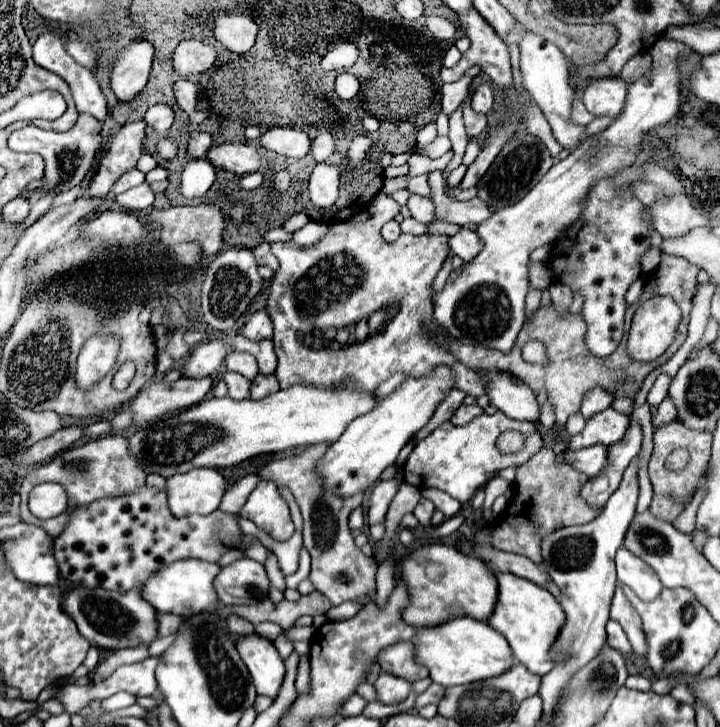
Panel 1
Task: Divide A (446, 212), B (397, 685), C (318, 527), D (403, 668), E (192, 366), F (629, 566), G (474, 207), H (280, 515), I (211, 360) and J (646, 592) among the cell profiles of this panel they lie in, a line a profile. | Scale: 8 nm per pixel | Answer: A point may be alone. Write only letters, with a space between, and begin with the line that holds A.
A G
B
C
D
E I
F J
H

